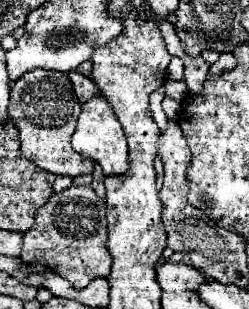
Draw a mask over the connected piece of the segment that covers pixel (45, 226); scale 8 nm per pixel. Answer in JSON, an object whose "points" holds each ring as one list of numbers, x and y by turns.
{"points":[[68,187,54,193,48,203,36,211,32,229,24,233,20,257,26,263,42,261,68,279,72,287,84,289,92,279,110,275,112,255,108,255,108,247,104,247,108,241,106,231,106,201,100,199,92,187]]}

